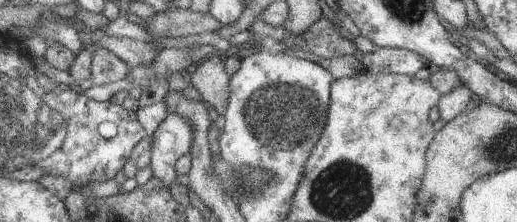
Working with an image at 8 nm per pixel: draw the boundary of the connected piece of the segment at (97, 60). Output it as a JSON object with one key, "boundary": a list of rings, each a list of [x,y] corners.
{"boundary":[[[96,46],[92,56],[92,84],[101,86],[109,82],[117,82],[126,78],[130,66],[105,47]]]}

